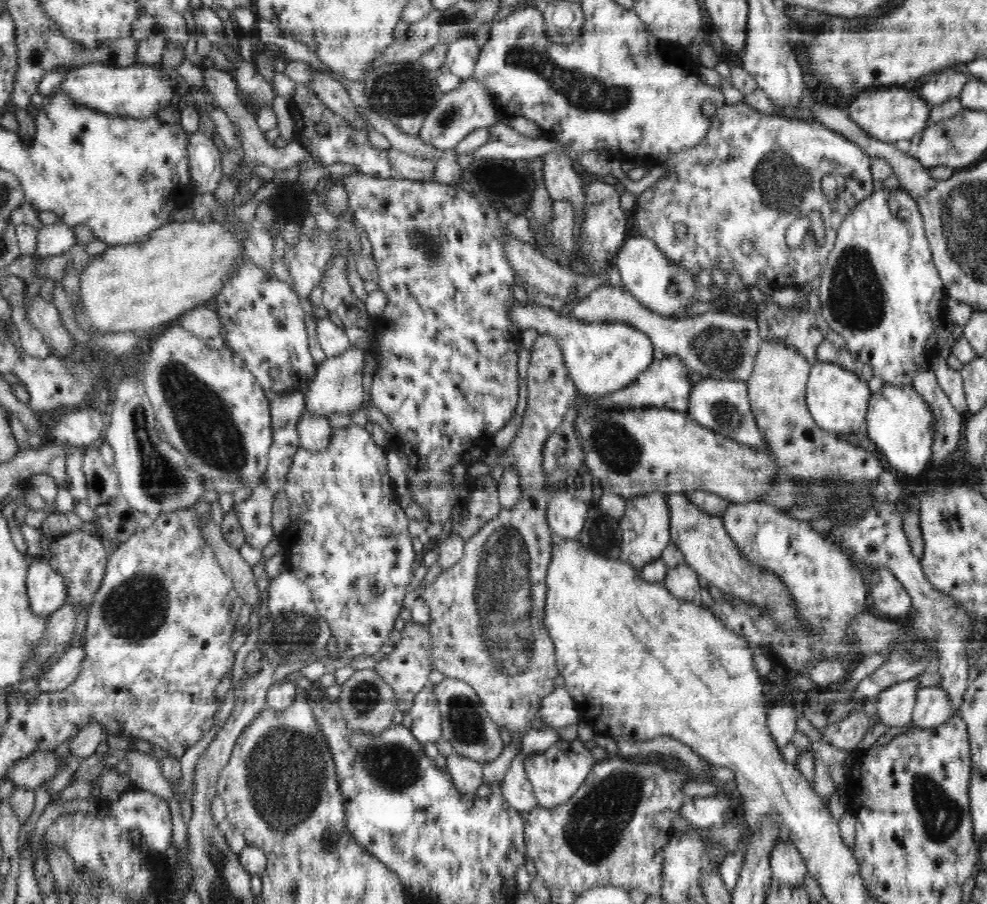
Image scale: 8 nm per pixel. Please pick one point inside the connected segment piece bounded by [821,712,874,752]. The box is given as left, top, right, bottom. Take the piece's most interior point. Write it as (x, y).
(848, 733)

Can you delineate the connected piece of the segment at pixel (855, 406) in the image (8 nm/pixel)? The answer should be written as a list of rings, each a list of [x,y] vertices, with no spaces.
[[[824,361],[811,365],[806,402],[813,419],[821,429],[833,434],[841,432],[860,435],[865,428],[864,420],[871,395],[869,384],[862,382],[855,371]]]

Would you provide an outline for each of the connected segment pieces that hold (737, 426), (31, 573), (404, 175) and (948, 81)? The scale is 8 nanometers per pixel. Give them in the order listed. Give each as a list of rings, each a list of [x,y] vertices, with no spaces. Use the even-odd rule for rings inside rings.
[[[703,378],[693,384],[688,402],[688,416],[699,422],[700,425],[724,435],[740,444],[751,446],[762,452],[770,453],[768,443],[762,437],[762,431],[756,426],[756,419],[752,413],[748,398],[747,382],[738,380],[717,380]]]
[[[36,557],[27,568],[27,596],[32,611],[49,619],[64,604],[67,586],[63,576],[57,574],[48,560]]]
[[[390,147],[385,150],[392,163],[391,179],[407,179],[416,181],[432,181],[437,162],[435,159],[424,160]]]
[[[948,67],[936,74],[935,80],[923,84],[918,90],[918,94],[934,108],[938,104],[944,104],[950,98],[958,98],[964,85],[968,82],[968,78],[968,74],[960,69]]]

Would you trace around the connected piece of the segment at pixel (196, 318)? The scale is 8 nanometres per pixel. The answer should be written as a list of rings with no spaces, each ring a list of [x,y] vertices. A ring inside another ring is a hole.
[[[196,307],[181,314],[174,320],[174,324],[206,340],[212,340],[218,334],[224,335],[219,314],[212,307]]]

